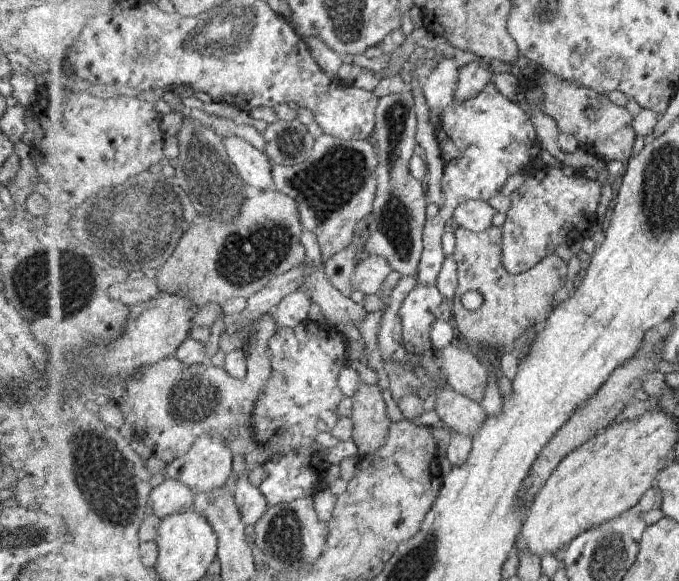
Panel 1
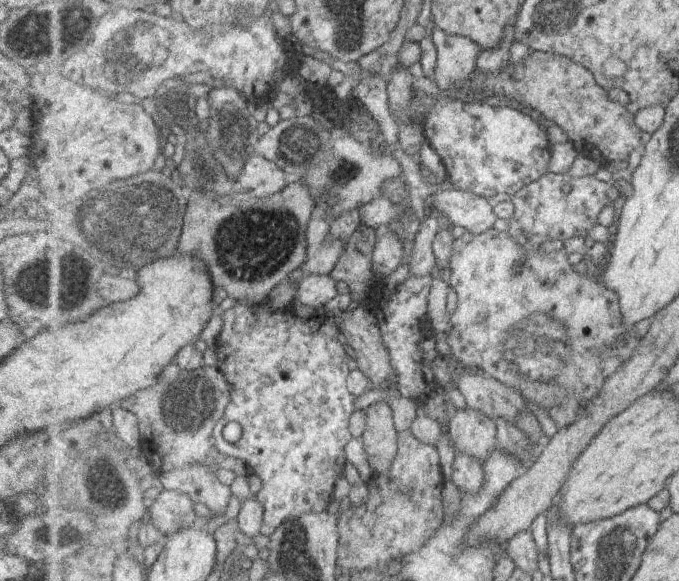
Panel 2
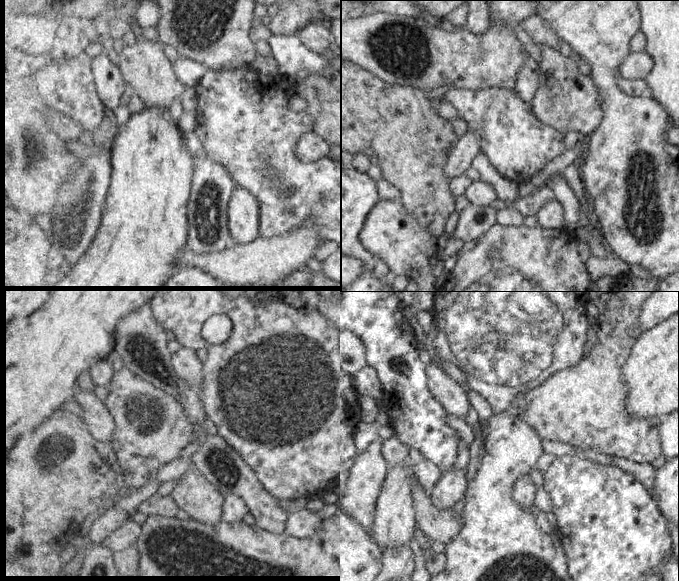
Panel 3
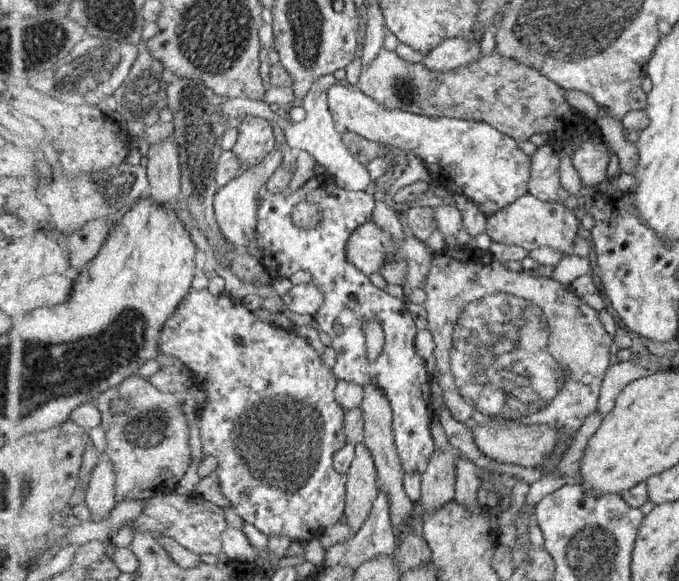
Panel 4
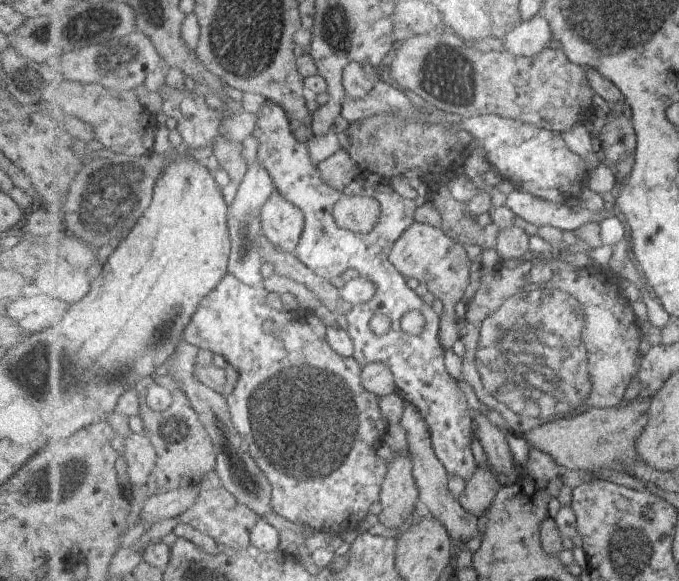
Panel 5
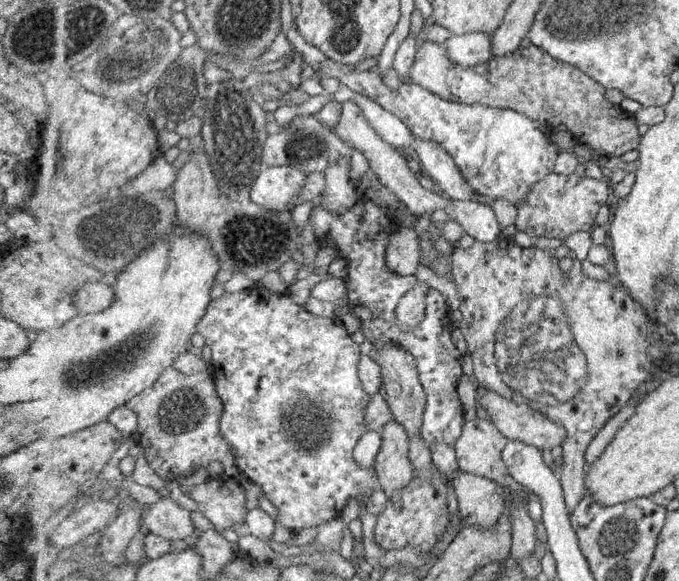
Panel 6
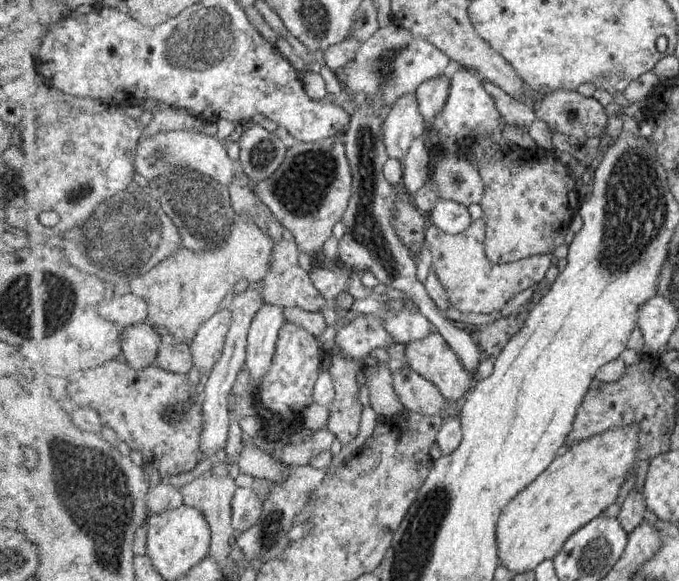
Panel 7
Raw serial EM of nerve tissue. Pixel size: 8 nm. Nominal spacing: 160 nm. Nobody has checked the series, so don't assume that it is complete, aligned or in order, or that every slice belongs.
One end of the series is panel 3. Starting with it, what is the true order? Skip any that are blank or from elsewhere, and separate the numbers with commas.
3, 5, 4, 6, 2, 1, 7

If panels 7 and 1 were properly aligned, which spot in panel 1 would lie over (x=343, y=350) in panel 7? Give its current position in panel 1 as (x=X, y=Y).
(x=358, y=344)

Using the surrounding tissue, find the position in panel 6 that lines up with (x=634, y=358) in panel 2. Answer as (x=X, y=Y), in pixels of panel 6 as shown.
(x=634, y=364)

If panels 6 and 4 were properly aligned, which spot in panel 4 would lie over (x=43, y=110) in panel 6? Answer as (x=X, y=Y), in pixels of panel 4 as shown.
(x=9, y=118)

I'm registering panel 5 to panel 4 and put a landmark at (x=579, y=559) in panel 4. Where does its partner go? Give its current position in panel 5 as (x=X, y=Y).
(x=612, y=553)

